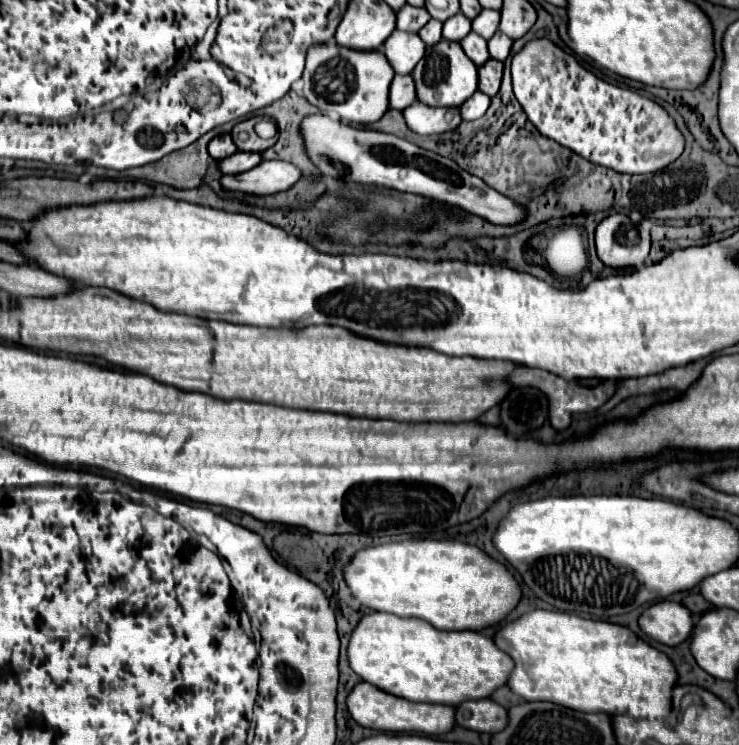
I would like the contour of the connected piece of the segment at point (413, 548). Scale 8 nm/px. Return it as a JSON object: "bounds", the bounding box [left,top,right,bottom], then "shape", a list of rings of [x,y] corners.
{"bounds":[344,540,522,630],"shape":[[[406,540],[356,552],[344,570],[354,598],[364,606],[404,618],[422,618],[440,630],[482,630],[502,622],[520,602],[522,588],[508,568],[476,546],[458,540]]]}

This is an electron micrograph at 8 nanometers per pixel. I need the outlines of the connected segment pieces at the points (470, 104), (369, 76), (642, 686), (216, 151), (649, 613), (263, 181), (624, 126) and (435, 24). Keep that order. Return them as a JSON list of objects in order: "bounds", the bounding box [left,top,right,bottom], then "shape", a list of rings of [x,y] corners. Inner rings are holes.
[{"bounds":[460,90,490,120],"shape":[[[478,90],[476,94],[472,94],[472,96],[460,106],[460,112],[462,112],[462,118],[464,118],[464,120],[478,120],[480,116],[486,114],[488,106],[490,106],[490,98],[484,96],[484,92]]]},{"bounds":[304,40,394,124],"shape":[[[334,40],[326,44],[310,46],[306,54],[304,98],[322,112],[334,114],[350,124],[378,122],[388,110],[388,88],[394,72],[384,60],[380,50],[376,52],[352,52],[352,48],[340,48]]]},{"bounds":[494,609,678,720],"shape":[[[536,609],[516,622],[506,624],[494,640],[496,646],[510,654],[516,662],[508,686],[526,700],[552,700],[556,704],[568,704],[568,708],[576,708],[580,712],[608,712],[610,716],[648,720],[664,718],[672,710],[672,688],[678,680],[672,660],[626,626],[590,620],[568,612]]]},{"bounds":[208,134,238,160],"shape":[[[222,134],[222,136],[216,136],[210,140],[208,144],[208,154],[214,158],[214,160],[222,160],[226,156],[232,156],[238,148],[234,146],[230,134]]]},{"bounds":[640,600,694,646],"shape":[[[662,600],[652,604],[640,616],[640,628],[660,644],[678,646],[684,640],[688,640],[688,636],[692,634],[694,620],[692,620],[692,612],[686,606],[678,602]]]},{"bounds":[220,160,302,196],"shape":[[[270,160],[270,162],[260,162],[256,168],[234,174],[234,176],[222,176],[220,184],[224,190],[234,190],[234,192],[244,192],[244,194],[256,194],[256,196],[270,196],[276,192],[284,192],[290,186],[298,182],[302,172],[280,160]]]},{"bounds":[512,38,684,174],"shape":[[[548,38],[530,40],[512,58],[512,84],[528,120],[540,134],[582,158],[620,174],[650,174],[684,152],[684,136],[674,118],[654,100],[618,88],[584,70],[578,60]]]},{"bounds":[420,20,442,46],"shape":[[[430,20],[430,22],[420,30],[420,36],[422,36],[422,40],[424,40],[428,46],[440,42],[440,40],[442,40],[442,22],[440,22],[440,20]]]}]

